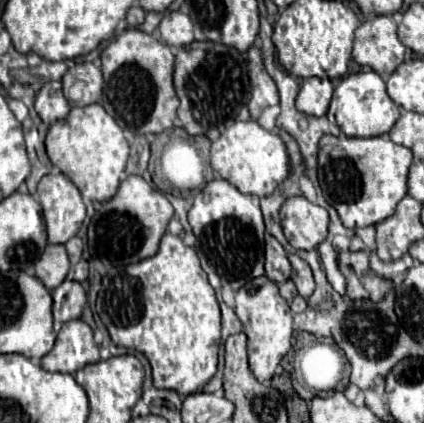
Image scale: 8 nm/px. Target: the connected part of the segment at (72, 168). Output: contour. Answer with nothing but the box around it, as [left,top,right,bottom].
[45,104,129,202]

